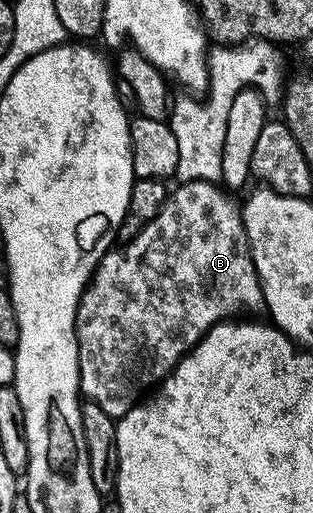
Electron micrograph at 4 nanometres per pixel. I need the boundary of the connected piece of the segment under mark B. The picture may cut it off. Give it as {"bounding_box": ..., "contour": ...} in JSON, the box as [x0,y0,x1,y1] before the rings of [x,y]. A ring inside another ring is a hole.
{"bounding_box":[76,181,265,416],"contour":[[[195,181],[194,183],[181,183],[178,188],[178,191],[174,190],[166,199],[163,209],[155,217],[155,221],[151,221],[150,225],[145,226],[129,243],[105,253],[97,264],[96,270],[93,271],[93,276],[88,286],[85,287],[84,293],[81,294],[80,303],[76,309],[76,339],[77,352],[79,353],[81,394],[90,402],[99,405],[108,416],[123,413],[131,403],[130,399],[134,396],[135,389],[132,381],[133,374],[130,371],[145,371],[145,365],[163,365],[163,355],[177,357],[183,349],[187,349],[199,337],[201,331],[213,319],[229,314],[230,311],[240,310],[241,306],[249,306],[250,309],[255,309],[265,302],[257,270],[253,264],[253,259],[249,256],[249,242],[247,241],[245,226],[241,220],[240,206],[236,202],[233,204],[227,197],[229,195],[217,183]],[[168,313],[181,313],[182,323],[177,324]]]}

